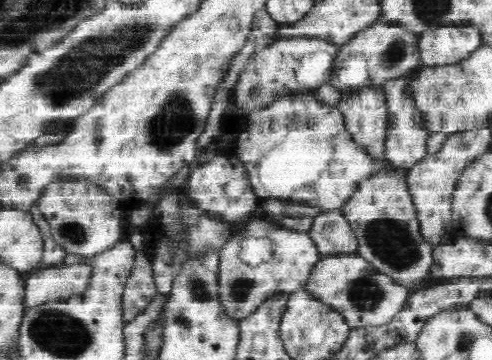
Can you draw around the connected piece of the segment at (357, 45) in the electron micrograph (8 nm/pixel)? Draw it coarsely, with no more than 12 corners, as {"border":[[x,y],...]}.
{"border":[[378,20],[340,45],[329,83],[377,88],[421,64],[420,33]]}

